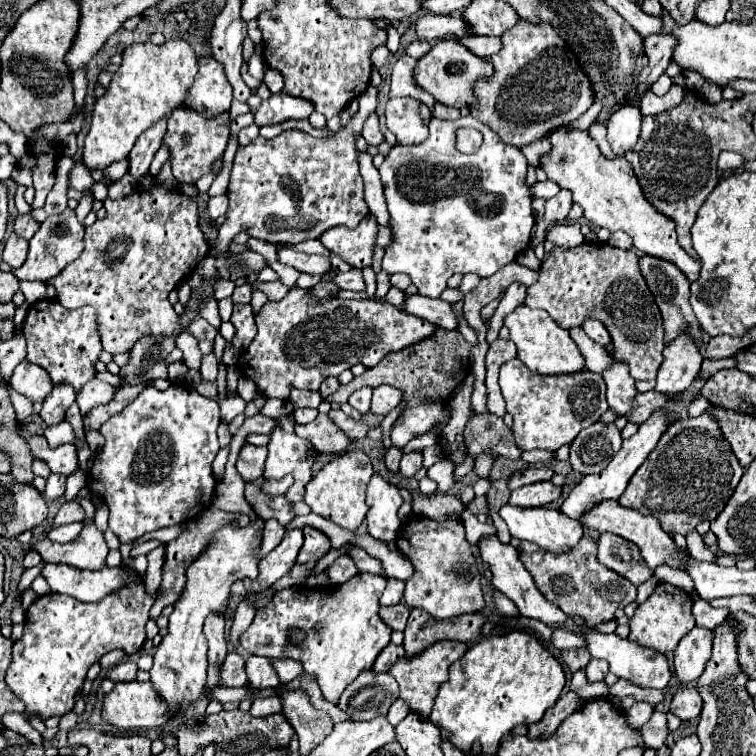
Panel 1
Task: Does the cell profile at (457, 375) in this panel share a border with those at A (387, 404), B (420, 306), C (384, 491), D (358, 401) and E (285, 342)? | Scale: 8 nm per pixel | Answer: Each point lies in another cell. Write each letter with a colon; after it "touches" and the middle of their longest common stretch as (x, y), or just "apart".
A: touches (392, 385)
B: touches (447, 329)
C: apart
D: touches (357, 389)
E: touches (403, 349)

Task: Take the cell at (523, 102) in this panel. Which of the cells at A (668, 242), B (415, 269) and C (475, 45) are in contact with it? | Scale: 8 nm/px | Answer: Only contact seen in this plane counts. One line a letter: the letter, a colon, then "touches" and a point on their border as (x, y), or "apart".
A: touches (554, 130)
B: touches (499, 135)
C: touches (498, 50)

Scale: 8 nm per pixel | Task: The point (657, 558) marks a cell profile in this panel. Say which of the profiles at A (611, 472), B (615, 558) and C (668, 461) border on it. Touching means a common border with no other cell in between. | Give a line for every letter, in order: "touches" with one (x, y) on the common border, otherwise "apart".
A: touches (596, 505)
B: touches (635, 544)
C: touches (645, 515)

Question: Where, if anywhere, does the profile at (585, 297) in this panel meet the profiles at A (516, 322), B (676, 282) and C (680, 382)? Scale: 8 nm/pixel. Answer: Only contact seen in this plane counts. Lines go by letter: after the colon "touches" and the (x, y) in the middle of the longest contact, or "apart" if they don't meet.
A: touches (547, 314)
B: touches (653, 299)
C: touches (661, 363)

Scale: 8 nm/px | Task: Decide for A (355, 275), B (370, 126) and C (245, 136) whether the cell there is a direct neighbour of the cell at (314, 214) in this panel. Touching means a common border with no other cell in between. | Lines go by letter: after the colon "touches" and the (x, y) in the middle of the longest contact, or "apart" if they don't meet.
A: apart
B: touches (365, 121)
C: touches (249, 142)

